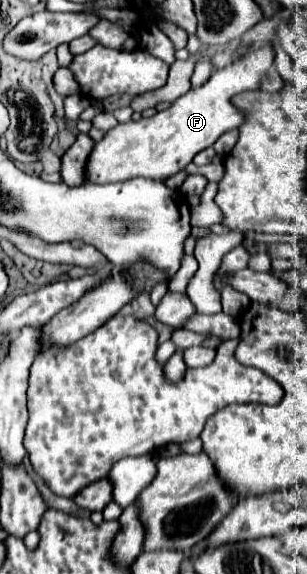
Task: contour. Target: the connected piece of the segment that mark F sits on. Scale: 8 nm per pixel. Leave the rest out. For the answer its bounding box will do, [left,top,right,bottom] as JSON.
[87,44,275,184]

